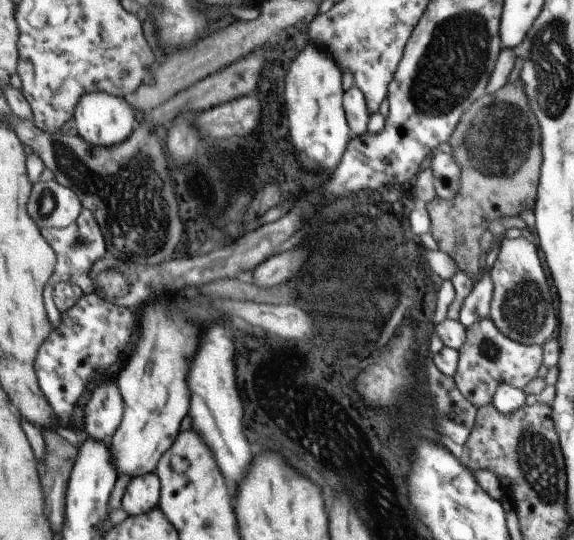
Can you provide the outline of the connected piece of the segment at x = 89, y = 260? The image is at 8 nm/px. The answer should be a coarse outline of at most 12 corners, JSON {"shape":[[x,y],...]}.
{"shape":[[84,208],[68,228],[44,228],[58,254],[44,294],[52,324],[62,324],[56,286],[108,254],[96,214]]}

